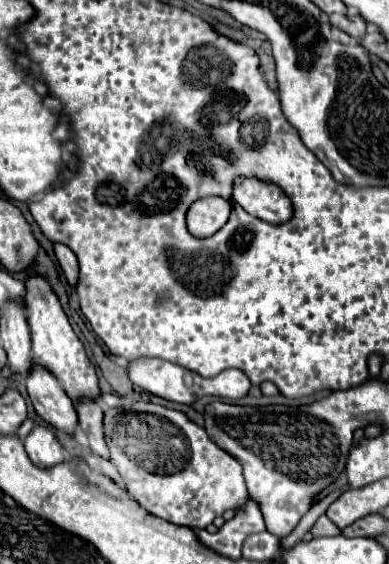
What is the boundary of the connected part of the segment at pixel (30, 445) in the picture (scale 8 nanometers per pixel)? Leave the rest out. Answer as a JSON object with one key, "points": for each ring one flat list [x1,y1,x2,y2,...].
{"points":[[36,425,28,433,24,445,38,467,52,467,64,461,64,447,60,445,54,429,48,425]]}

